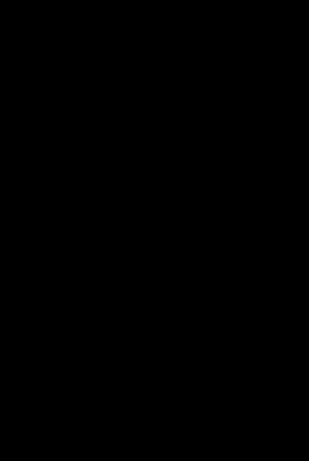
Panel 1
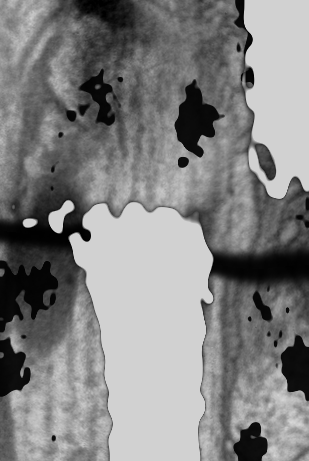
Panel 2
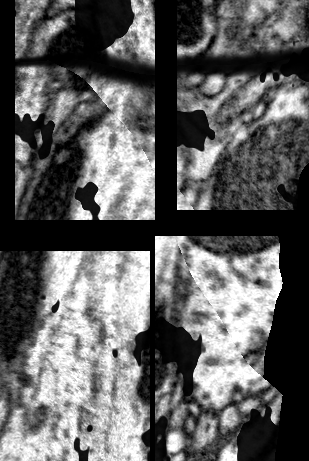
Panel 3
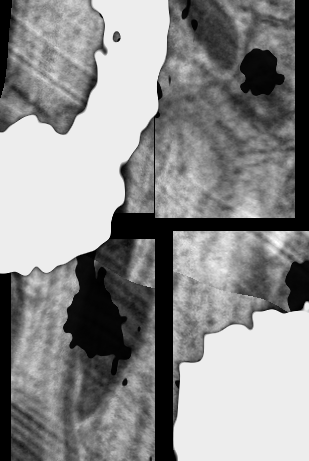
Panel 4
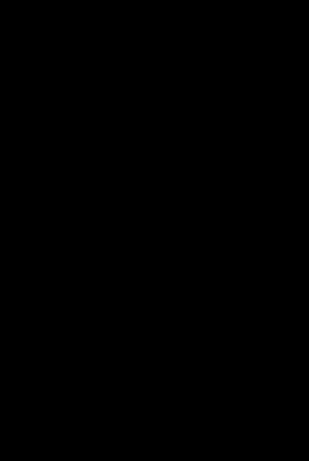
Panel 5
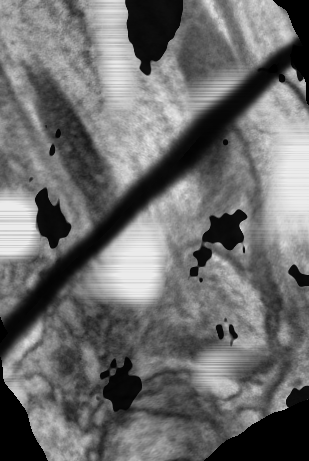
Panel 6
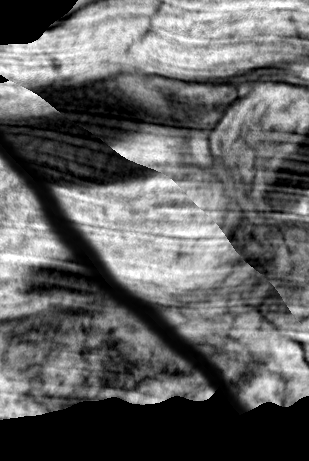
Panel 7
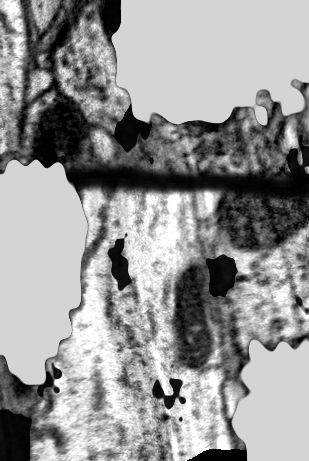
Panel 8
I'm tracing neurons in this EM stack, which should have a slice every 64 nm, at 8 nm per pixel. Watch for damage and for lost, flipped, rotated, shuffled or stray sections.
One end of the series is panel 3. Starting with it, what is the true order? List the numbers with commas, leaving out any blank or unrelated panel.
3, 8, 4, 7, 6, 2

